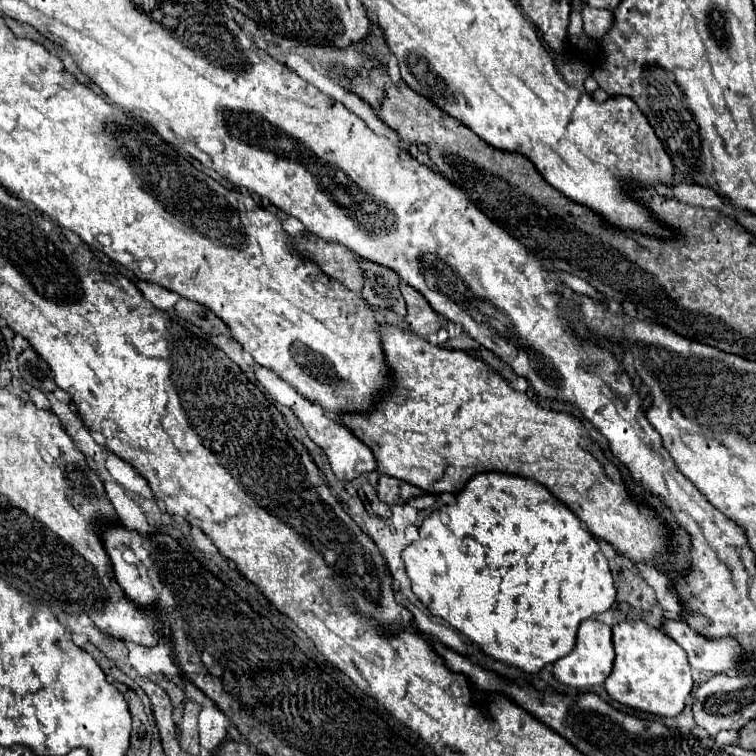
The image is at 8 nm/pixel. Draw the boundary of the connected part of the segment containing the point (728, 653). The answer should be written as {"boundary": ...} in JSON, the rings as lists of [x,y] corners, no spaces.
{"boundary":[[[664,619],[662,629],[680,643],[680,647],[688,653],[688,661],[694,669],[710,673],[728,673],[738,667],[742,649],[734,639],[708,639],[692,631],[684,621],[674,619]]]}

